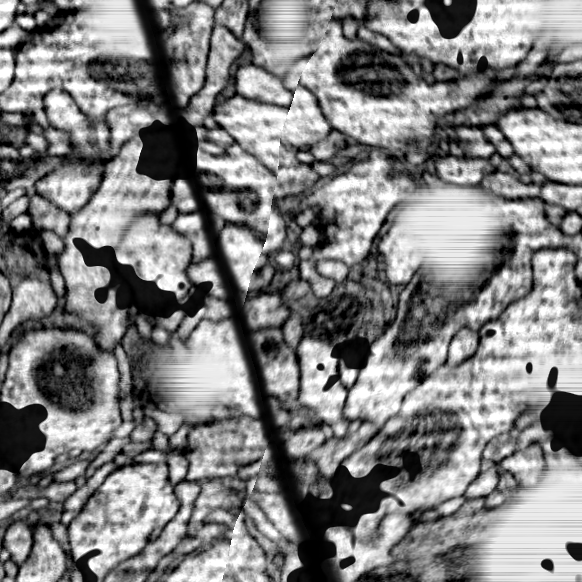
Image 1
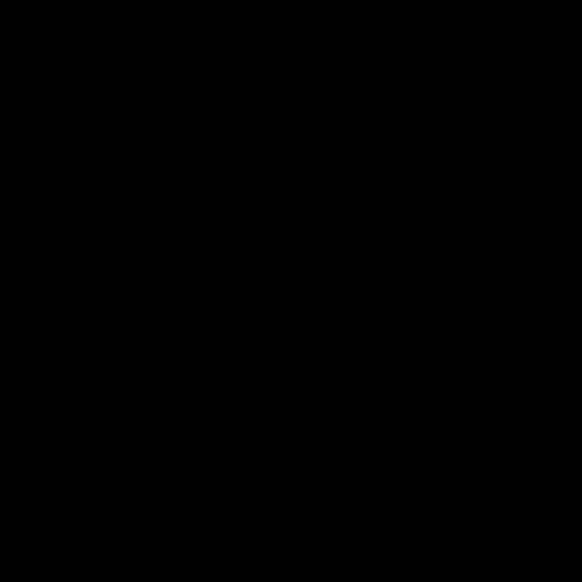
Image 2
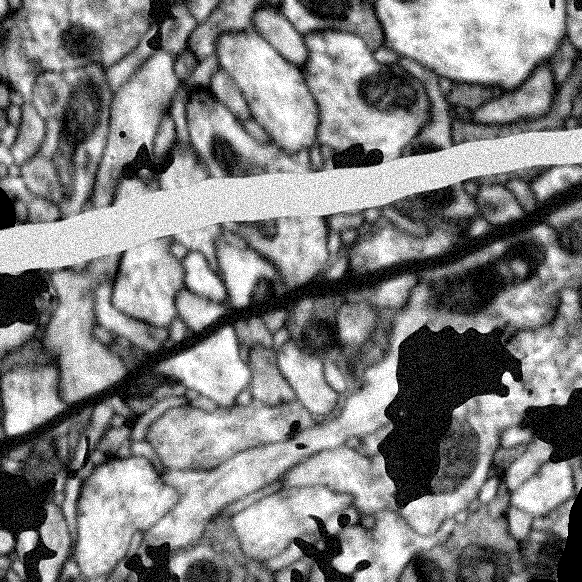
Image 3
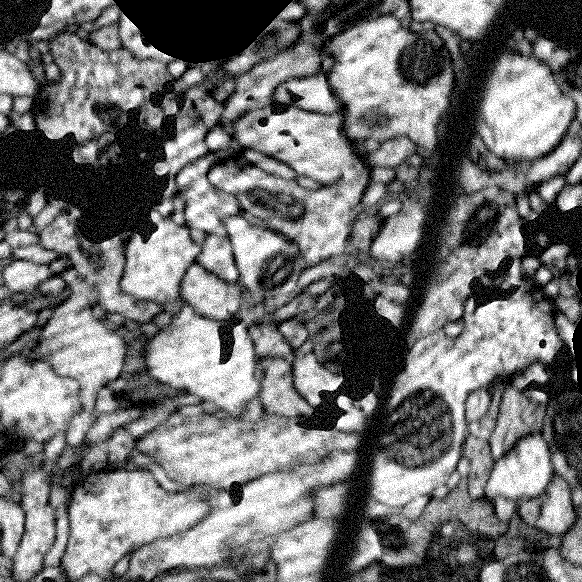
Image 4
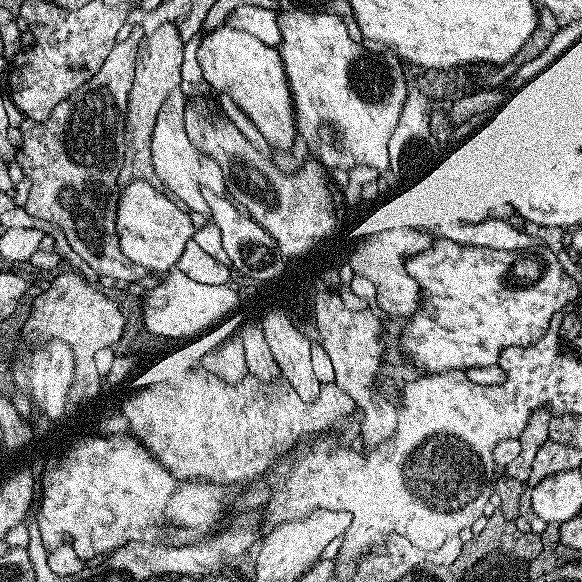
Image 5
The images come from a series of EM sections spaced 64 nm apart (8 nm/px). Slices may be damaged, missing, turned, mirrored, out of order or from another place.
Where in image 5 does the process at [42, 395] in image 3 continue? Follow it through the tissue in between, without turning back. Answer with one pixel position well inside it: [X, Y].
[48, 374]

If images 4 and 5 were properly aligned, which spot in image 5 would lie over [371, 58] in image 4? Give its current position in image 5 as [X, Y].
[320, 54]

